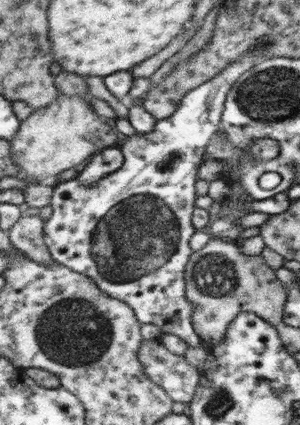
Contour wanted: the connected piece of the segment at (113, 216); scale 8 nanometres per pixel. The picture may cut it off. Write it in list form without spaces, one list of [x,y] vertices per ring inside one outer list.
[[[250,49],[250,51],[246,50],[246,53],[242,53],[242,57],[240,57],[238,61],[232,63],[232,65],[226,66],[226,69],[222,69],[222,73],[218,74],[218,76],[212,77],[209,81],[204,82],[204,84],[186,93],[186,96],[182,97],[180,108],[178,108],[177,112],[174,112],[172,117],[156,121],[154,130],[149,134],[138,130],[136,134],[128,138],[127,142],[122,144],[121,151],[125,158],[125,165],[116,173],[109,174],[109,176],[104,178],[100,183],[92,187],[84,187],[74,179],[56,185],[51,199],[51,206],[54,213],[50,216],[48,222],[43,225],[44,242],[50,255],[52,255],[52,258],[54,258],[57,263],[70,267],[73,271],[78,271],[79,274],[88,276],[102,291],[105,291],[106,294],[121,299],[122,302],[133,307],[133,310],[137,312],[137,318],[142,321],[142,324],[156,324],[164,334],[168,333],[184,339],[184,343],[186,343],[187,347],[192,346],[199,348],[203,346],[206,347],[208,351],[211,347],[206,345],[206,343],[202,341],[202,338],[196,334],[191,321],[194,306],[188,302],[188,298],[185,296],[185,270],[186,264],[188,264],[188,256],[192,254],[188,242],[190,242],[190,236],[194,234],[192,210],[194,210],[194,198],[196,198],[197,194],[196,180],[198,180],[198,178],[196,178],[196,172],[198,172],[200,164],[203,164],[204,160],[206,160],[205,150],[208,146],[208,140],[213,138],[212,134],[218,130],[220,116],[224,116],[225,101],[228,97],[229,90],[236,84],[239,76],[242,76],[244,72],[250,72],[252,66],[256,63],[260,63],[263,59],[265,59],[265,56],[260,49],[256,49],[256,51],[252,51],[252,49]]]

